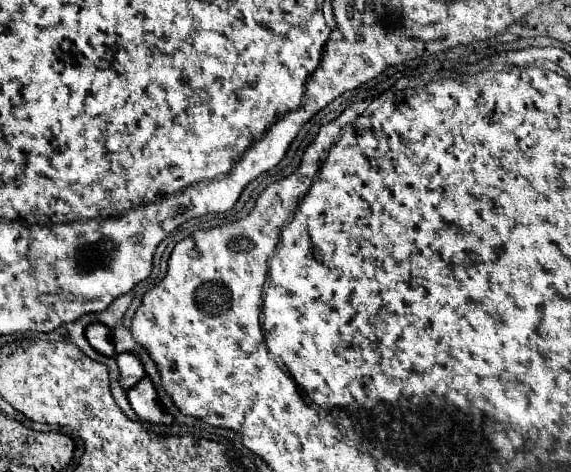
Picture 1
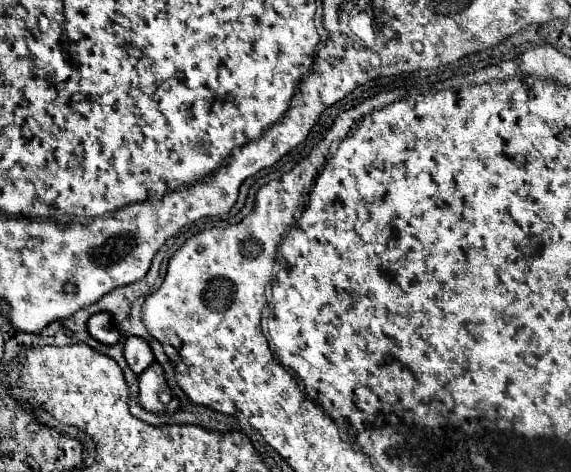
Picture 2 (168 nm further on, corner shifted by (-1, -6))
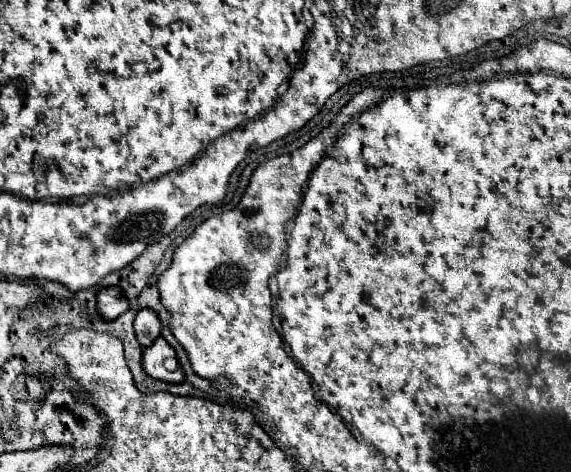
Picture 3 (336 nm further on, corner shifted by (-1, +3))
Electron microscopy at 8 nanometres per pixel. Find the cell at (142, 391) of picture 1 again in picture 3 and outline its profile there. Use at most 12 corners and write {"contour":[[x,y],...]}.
{"contour":[[160,336],[142,354],[144,372],[156,380],[178,382],[182,368],[166,368],[176,352]]}

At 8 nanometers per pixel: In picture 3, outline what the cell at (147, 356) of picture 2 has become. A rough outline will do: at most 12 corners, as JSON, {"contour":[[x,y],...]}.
{"contour":[[138,310],[134,332],[142,348],[160,336],[160,320],[152,310]]}

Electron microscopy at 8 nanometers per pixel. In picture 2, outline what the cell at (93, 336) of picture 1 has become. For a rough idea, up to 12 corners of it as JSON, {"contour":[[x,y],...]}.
{"contour":[[106,311],[88,319],[88,331],[100,343],[120,339],[114,319]]}

